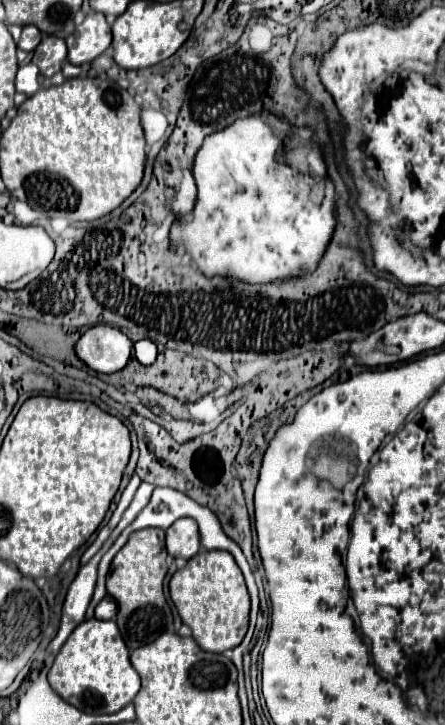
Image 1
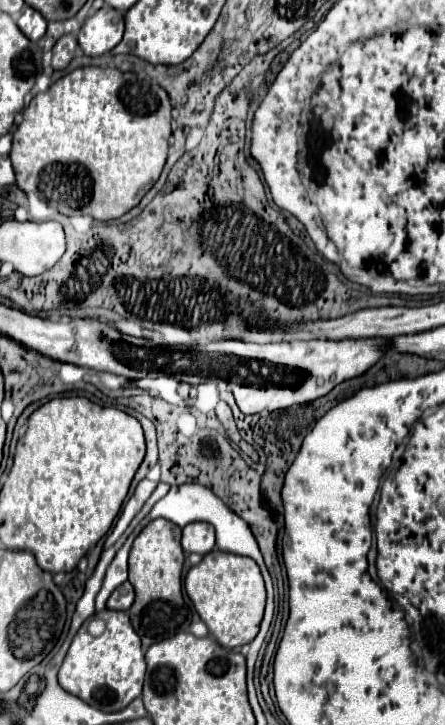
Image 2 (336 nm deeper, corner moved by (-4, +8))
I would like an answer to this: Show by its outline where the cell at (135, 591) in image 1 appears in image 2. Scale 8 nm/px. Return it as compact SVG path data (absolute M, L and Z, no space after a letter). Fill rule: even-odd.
M153 519L135 537L129 553L129 583L135 589L135 601L129 609L129 619L137 635L141 637L143 649L169 637L173 631L189 631L189 619L185 613L185 601L181 593L181 569L183 569L183 549L181 549L181 527L167 519ZM161 615L161 623L159 623ZM173 625L173 629L167 629Z

